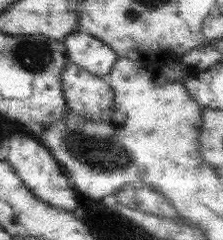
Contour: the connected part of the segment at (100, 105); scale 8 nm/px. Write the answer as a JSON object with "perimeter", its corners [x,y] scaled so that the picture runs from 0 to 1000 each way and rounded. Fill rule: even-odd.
{"perimeter":[[[296,263],[278,296],[278,367],[305,454],[395,504],[493,504],[511,463],[511,375],[484,342],[336,263]]]}

